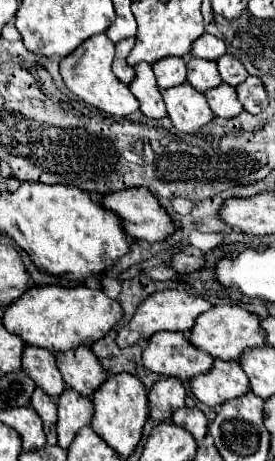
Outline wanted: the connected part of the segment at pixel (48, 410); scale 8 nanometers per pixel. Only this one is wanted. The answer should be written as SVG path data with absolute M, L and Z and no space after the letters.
M35 387L33 395L31 395L31 407L43 419L47 445L57 445L57 431L55 431L55 425L57 425L57 405L55 405L55 401L47 393L43 393L39 387Z

